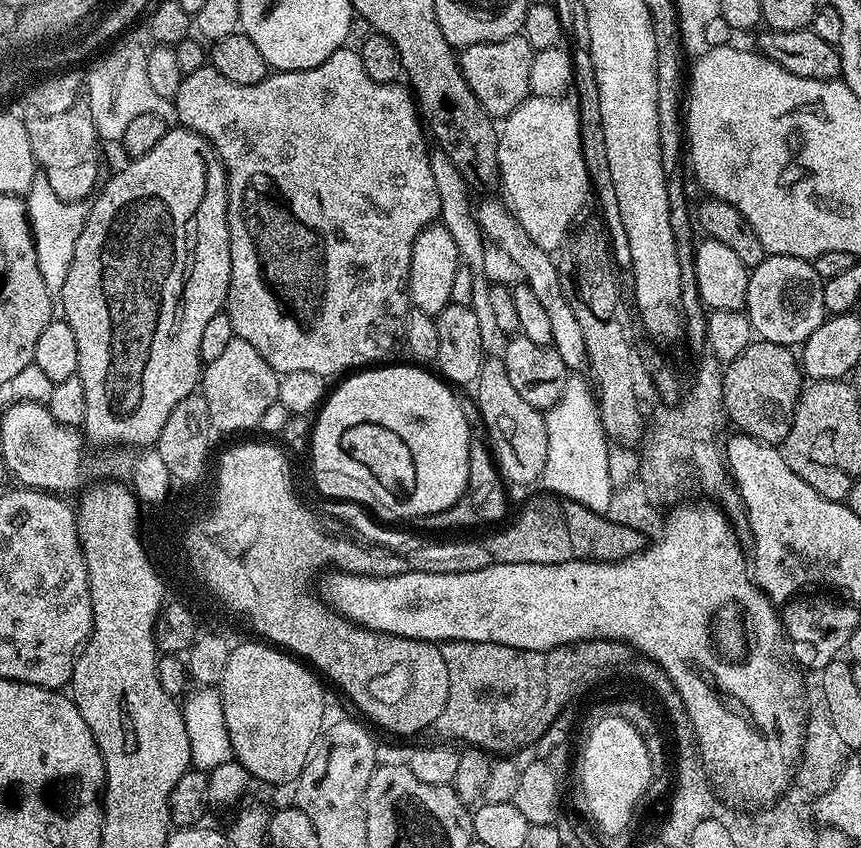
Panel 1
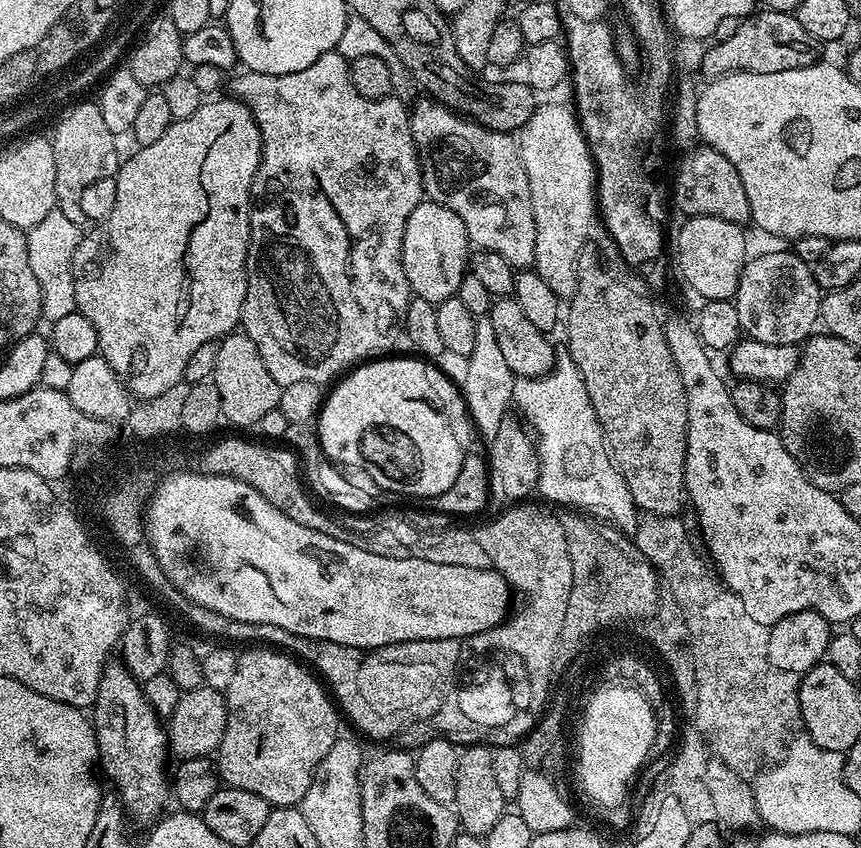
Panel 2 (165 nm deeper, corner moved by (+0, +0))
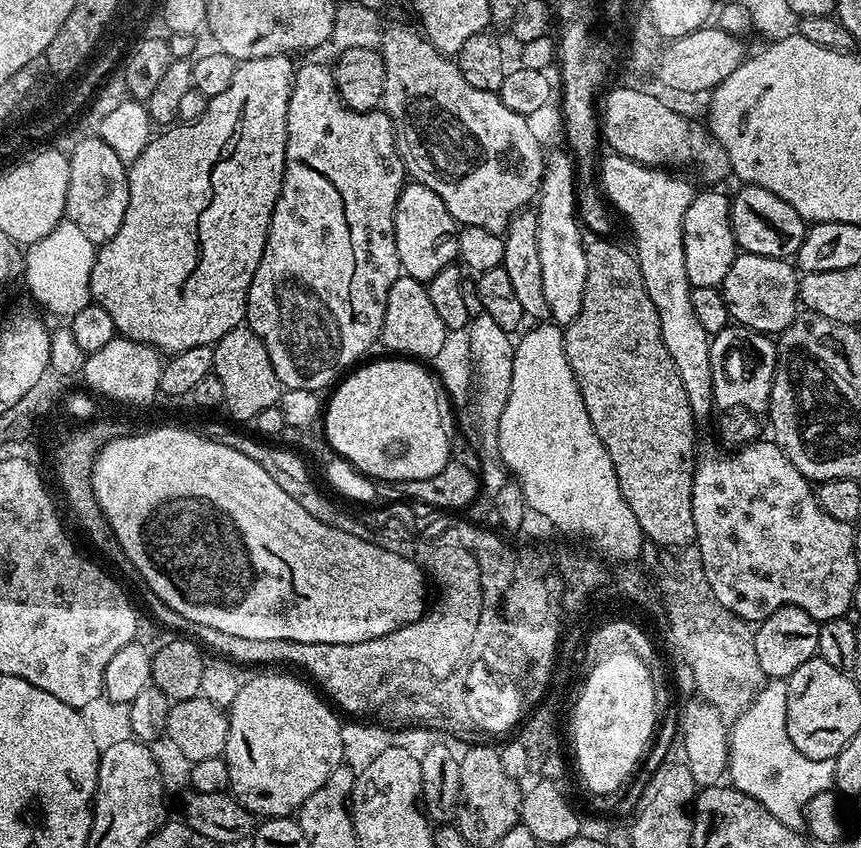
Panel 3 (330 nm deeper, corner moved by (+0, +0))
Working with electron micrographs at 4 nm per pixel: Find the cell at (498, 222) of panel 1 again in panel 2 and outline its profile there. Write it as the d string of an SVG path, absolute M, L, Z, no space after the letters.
M431 98L416 100L411 105L408 121L420 160L425 197L454 210L454 214L462 218L468 239L477 249L502 254L517 270L531 269L536 263L536 227L534 206L530 202L530 180L526 178L526 166L522 166L519 143L509 133L484 128Z

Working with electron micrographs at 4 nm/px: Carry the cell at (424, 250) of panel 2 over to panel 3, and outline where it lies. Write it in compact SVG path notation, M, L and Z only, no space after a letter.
M405 183L396 207L394 234L400 266L405 276L427 282L444 268L451 268L457 263L460 233L456 219L450 210L446 210L446 202L442 202L442 198L438 198L438 194L434 194L434 190L428 186Z

